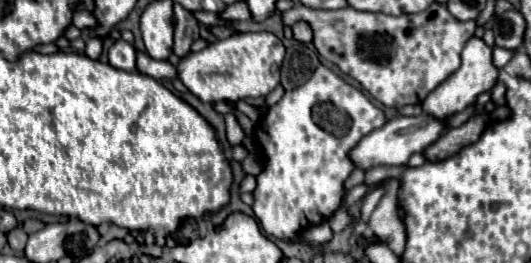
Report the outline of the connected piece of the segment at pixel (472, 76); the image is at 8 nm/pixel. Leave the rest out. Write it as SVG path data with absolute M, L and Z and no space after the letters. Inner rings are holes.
M476 36L470 38L462 50L462 66L452 76L448 76L436 90L432 90L428 94L428 98L422 102L424 114L438 116L438 120L446 120L448 116L472 106L480 94L492 92L492 88L500 80L500 68L494 64L492 52L494 52L494 48L488 46L482 38L476 38Z

